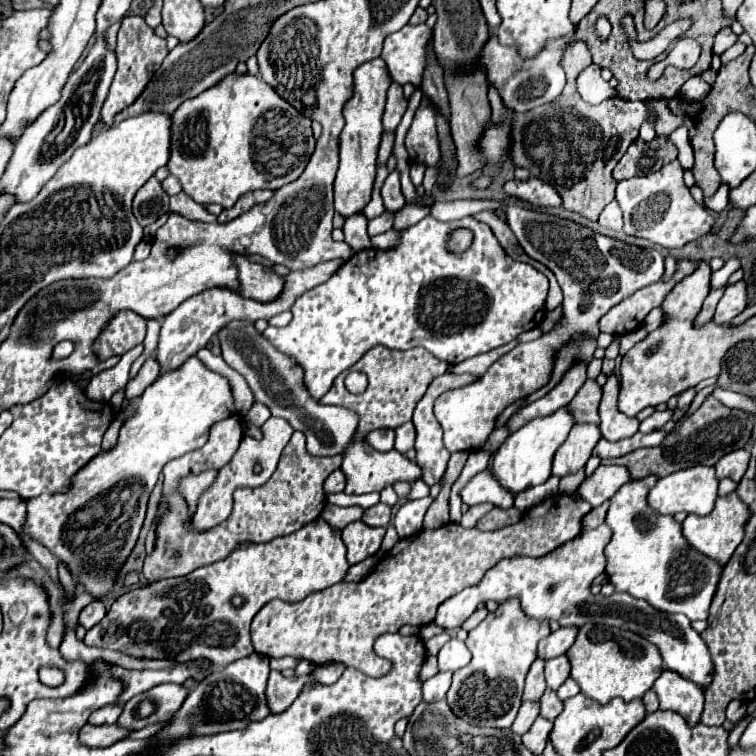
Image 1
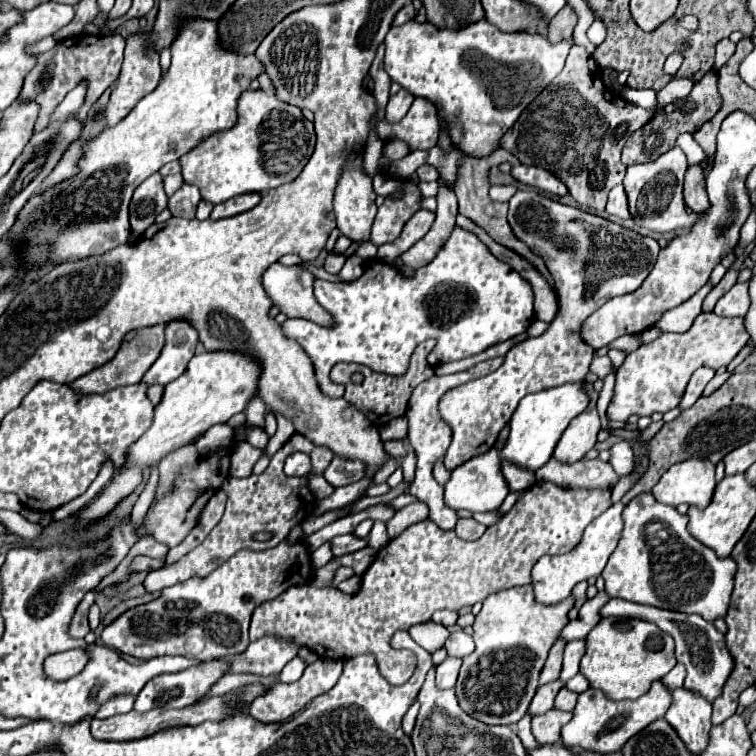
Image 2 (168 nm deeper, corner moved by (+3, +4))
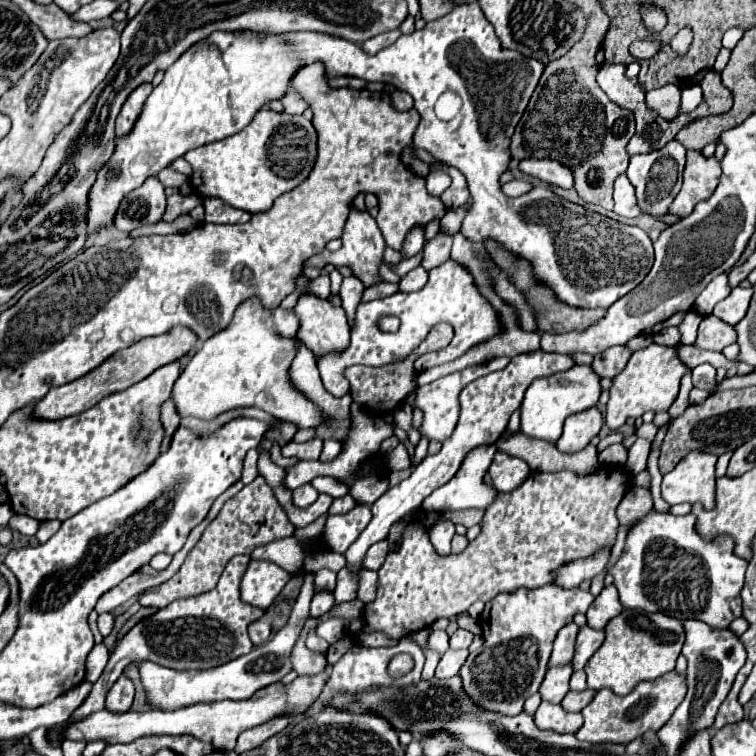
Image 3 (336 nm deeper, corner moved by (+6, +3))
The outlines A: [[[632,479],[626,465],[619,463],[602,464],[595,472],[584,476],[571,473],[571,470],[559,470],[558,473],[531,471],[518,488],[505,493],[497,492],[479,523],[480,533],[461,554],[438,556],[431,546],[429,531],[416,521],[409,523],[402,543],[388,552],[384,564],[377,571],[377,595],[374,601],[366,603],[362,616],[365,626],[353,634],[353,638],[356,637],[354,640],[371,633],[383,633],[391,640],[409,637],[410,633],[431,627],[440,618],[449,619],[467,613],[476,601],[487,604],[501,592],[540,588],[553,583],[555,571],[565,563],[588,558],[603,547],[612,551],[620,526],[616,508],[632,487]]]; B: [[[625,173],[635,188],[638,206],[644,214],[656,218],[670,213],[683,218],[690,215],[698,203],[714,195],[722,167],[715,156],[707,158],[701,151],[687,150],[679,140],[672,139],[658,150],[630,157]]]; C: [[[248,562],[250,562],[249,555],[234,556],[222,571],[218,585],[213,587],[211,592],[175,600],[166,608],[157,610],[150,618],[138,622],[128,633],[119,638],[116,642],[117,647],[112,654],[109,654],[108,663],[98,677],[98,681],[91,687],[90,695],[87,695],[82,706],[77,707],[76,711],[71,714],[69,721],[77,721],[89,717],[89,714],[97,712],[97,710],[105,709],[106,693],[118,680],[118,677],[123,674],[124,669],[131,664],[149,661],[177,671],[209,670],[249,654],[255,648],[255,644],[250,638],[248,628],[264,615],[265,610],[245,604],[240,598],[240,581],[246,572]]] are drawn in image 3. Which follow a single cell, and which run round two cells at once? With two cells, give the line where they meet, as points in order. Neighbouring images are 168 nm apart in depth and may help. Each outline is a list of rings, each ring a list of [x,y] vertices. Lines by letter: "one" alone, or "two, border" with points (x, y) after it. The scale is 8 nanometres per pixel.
A: one
B: two, border (687, 150), (682, 170), (681, 186), (669, 204), (668, 212)
C: one

